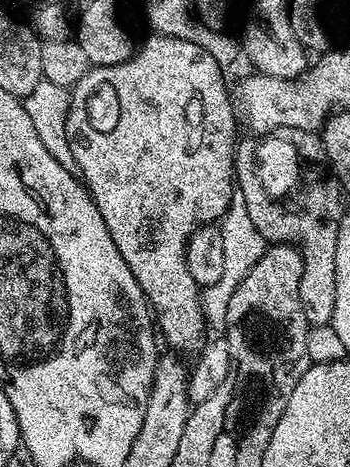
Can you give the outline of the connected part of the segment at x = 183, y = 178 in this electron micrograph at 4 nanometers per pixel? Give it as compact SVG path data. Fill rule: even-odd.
M156 33L150 34L150 36L150 39L142 47L140 44L134 50L133 56L127 61L106 67L90 66L85 76L71 88L69 112L67 113L67 145L71 145L71 157L75 157L75 168L89 194L92 195L94 203L97 204L99 213L111 233L111 241L115 241L115 249L119 249L123 261L127 261L135 281L145 294L155 319L157 315L155 327L160 338L162 340L165 338L174 347L170 347L174 352L197 350L200 352L205 347L203 345L207 324L202 307L202 292L194 277L191 277L191 273L188 272L185 249L190 237L197 230L222 220L232 203L235 194L235 156L239 146L239 138L237 139L239 115L235 110L235 99L231 94L231 87L229 91L228 85L225 84L225 75L221 72L224 71L222 64L217 63L215 57L211 57L211 53L207 53L198 43L193 43L190 39L176 39L174 35L158 35Z

